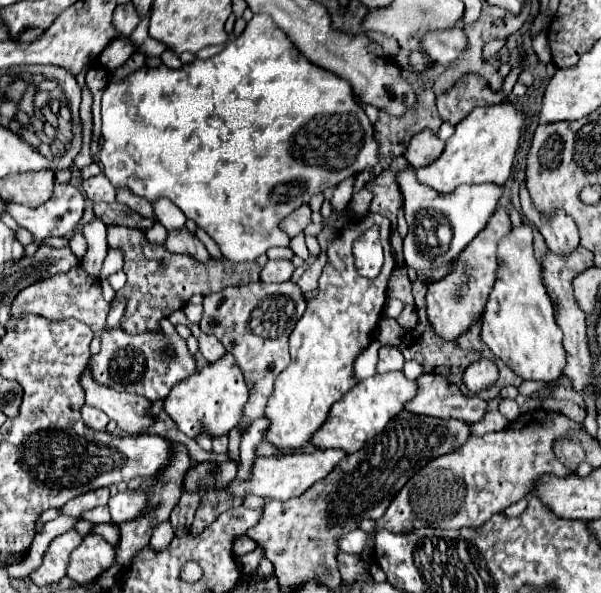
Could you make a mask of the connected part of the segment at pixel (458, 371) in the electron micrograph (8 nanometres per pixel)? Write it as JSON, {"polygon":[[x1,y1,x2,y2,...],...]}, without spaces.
{"polygon":[[418,319,416,327,414,327,412,331,406,331,406,333,402,335,402,341,400,341,396,347,402,351,402,355,406,357,406,361,410,361,410,359,412,359,412,361,418,361,426,373,438,373,438,375,448,377,448,379,450,379,452,383,456,383,462,391,464,391,464,383,462,383,462,373,464,373,464,369,466,369,470,363,474,363,474,361,490,359,492,363,496,363,496,367,498,367,498,371,500,371,500,377,498,377,498,381,492,385,492,389,488,389,488,391,490,391,490,397,488,397,488,391,480,393,480,397,486,397,486,399,496,397,498,391,500,391,502,387,506,387,506,385,520,387,520,383,524,381,524,379,516,377,516,375,510,371,510,367,506,367,506,363,502,363,496,355,492,355,492,351,480,341,480,321,478,321,476,325,472,325,472,327,470,327,462,337,458,337,456,341,444,341,444,339,440,339,438,335,434,335,434,331,432,331,428,319]]}

